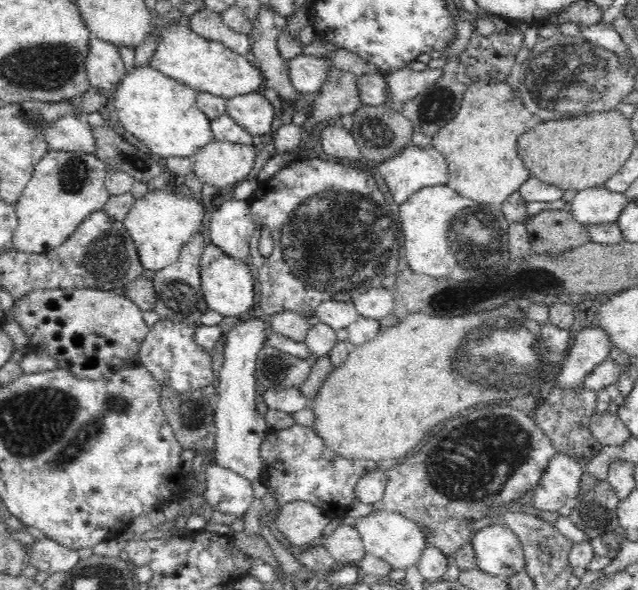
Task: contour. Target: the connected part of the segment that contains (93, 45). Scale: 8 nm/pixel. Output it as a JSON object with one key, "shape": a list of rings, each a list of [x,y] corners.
{"shape":[[[92,36],[89,43],[90,53],[87,61],[87,75],[93,85],[105,99],[114,99],[117,87],[125,75],[125,65],[120,49],[113,43]]]}

